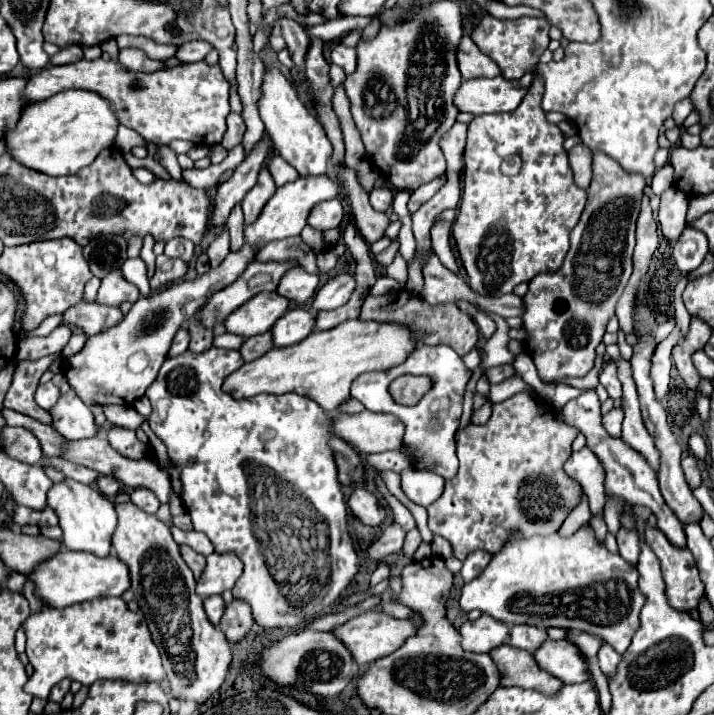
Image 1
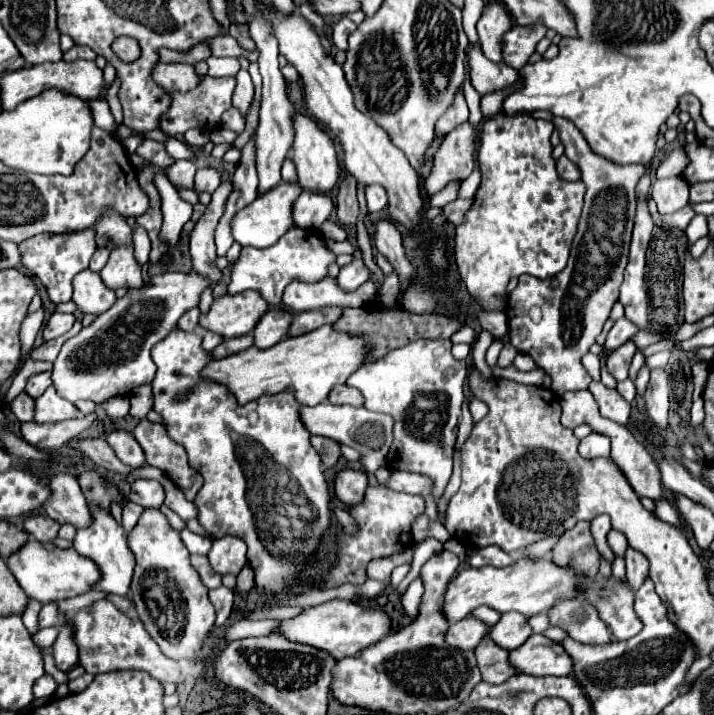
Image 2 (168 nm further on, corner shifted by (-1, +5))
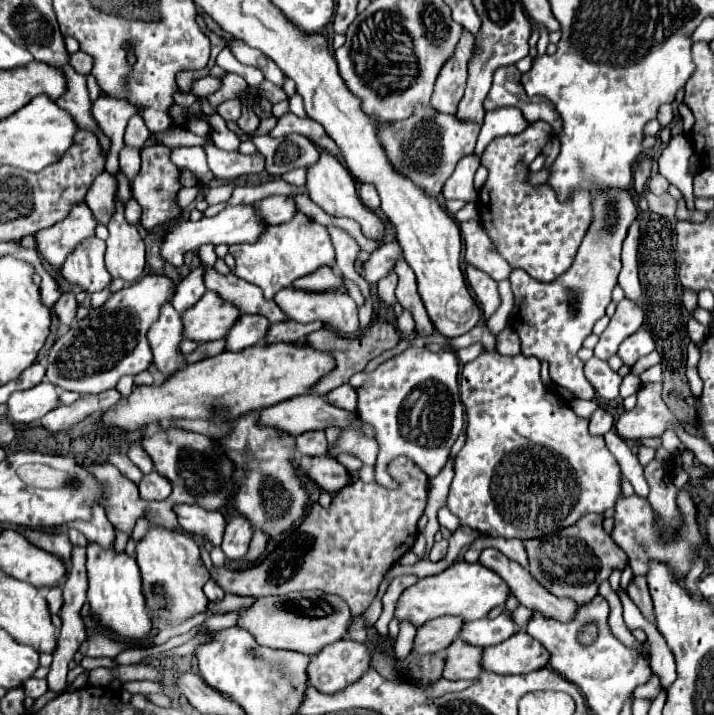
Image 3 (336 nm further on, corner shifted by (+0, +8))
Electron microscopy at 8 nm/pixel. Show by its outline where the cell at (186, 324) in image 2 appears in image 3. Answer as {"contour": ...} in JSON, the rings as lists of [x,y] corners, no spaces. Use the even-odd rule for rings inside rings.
{"contour":[[[196,268],[194,272],[190,272],[178,286],[176,286],[176,294],[172,298],[172,306],[184,314],[184,310],[188,310],[188,306],[194,306],[206,292],[206,286],[204,286],[204,270],[202,268]]]}

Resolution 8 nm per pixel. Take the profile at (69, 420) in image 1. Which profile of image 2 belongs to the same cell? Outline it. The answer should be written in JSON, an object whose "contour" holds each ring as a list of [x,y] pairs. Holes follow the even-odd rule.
{"contour":[[[47,387],[47,391],[35,399],[35,423],[57,423],[77,417],[77,407],[57,395],[57,391]]]}

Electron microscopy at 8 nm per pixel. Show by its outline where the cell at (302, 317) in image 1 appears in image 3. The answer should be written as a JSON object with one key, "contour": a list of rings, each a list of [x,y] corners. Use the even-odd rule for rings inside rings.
{"contour":[[[242,314],[226,336],[226,350],[240,352],[248,346],[264,342],[270,322],[256,314]]]}

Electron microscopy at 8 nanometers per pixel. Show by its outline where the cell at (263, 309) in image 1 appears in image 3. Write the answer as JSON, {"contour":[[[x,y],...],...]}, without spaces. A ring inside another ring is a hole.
{"contour":[[[210,290],[198,300],[198,304],[182,314],[184,336],[196,342],[220,340],[228,334],[228,326],[240,318],[240,310],[236,306],[228,306],[224,298],[216,298]]]}

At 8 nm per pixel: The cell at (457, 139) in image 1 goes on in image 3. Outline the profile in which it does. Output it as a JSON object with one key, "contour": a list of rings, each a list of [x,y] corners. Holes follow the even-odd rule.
{"contour":[[[464,30],[454,56],[444,64],[432,94],[432,108],[440,110],[442,114],[456,114],[458,102],[462,100],[466,88],[466,66],[472,56],[472,48],[474,36]]]}

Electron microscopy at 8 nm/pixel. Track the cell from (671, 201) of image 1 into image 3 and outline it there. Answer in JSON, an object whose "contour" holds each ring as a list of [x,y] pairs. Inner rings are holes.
{"contour":[[[652,174],[648,180],[648,192],[652,192],[652,194],[666,194],[668,186],[670,186],[670,182],[660,174]]]}

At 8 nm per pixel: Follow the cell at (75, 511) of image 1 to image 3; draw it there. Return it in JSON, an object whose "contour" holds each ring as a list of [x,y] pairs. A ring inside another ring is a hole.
{"contour":[[[88,542],[86,568],[88,568],[88,602],[92,608],[92,616],[98,618],[102,626],[108,626],[124,640],[130,642],[146,640],[152,628],[152,620],[146,612],[142,596],[142,580],[136,560],[126,552],[116,552],[114,548],[104,550],[102,546],[92,546]]]}

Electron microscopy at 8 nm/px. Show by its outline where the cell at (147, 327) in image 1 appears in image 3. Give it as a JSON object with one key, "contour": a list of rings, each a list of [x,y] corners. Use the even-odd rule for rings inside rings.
{"contour":[[[148,274],[142,280],[122,288],[104,306],[90,310],[84,320],[60,336],[48,354],[46,378],[54,386],[78,392],[82,396],[100,394],[102,390],[116,388],[122,376],[136,376],[152,366],[152,348],[148,346],[148,328],[160,316],[164,302],[174,296],[176,284],[164,274]]]}

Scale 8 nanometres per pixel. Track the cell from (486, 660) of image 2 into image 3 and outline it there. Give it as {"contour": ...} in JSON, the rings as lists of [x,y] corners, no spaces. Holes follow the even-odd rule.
{"contour":[[[452,642],[448,648],[446,656],[446,670],[444,678],[446,680],[474,680],[478,678],[484,668],[482,668],[482,646],[468,646],[468,642]]]}

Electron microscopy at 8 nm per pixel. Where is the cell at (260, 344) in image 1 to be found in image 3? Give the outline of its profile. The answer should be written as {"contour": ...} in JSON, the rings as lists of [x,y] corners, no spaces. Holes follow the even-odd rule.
{"contour":[[[218,340],[218,342],[204,342],[198,346],[198,350],[194,350],[192,354],[188,354],[188,364],[190,362],[198,362],[204,358],[210,358],[214,354],[226,352],[226,340]]]}

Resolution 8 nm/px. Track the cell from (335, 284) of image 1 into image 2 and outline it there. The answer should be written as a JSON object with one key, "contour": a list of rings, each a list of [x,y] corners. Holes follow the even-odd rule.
{"contour":[[[355,257],[353,263],[349,263],[347,267],[341,267],[337,283],[341,285],[341,289],[353,291],[353,289],[361,287],[369,279],[371,279],[371,271],[367,269],[367,265],[363,263],[361,257]]]}

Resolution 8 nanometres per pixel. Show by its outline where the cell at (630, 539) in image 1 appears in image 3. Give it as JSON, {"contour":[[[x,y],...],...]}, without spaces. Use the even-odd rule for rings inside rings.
{"contour":[[[634,576],[628,584],[628,594],[630,598],[636,602],[636,606],[640,608],[640,612],[644,614],[646,620],[654,622],[654,612],[652,612],[652,598],[648,592],[648,584],[646,584],[646,576]]]}

